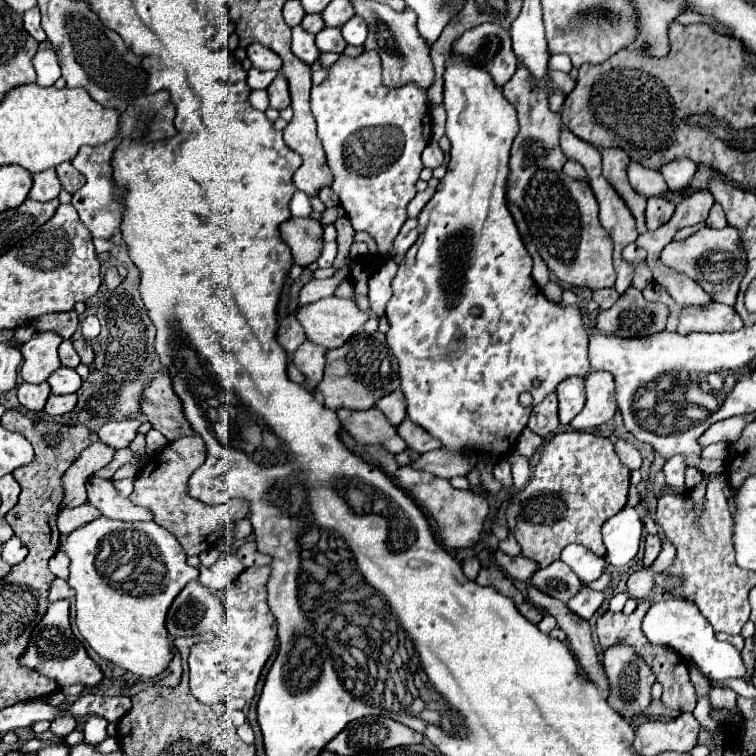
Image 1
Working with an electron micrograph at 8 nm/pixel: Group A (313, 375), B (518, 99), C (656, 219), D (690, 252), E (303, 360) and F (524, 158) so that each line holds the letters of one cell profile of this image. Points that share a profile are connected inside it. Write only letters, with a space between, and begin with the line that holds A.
A E
B F
C
D

